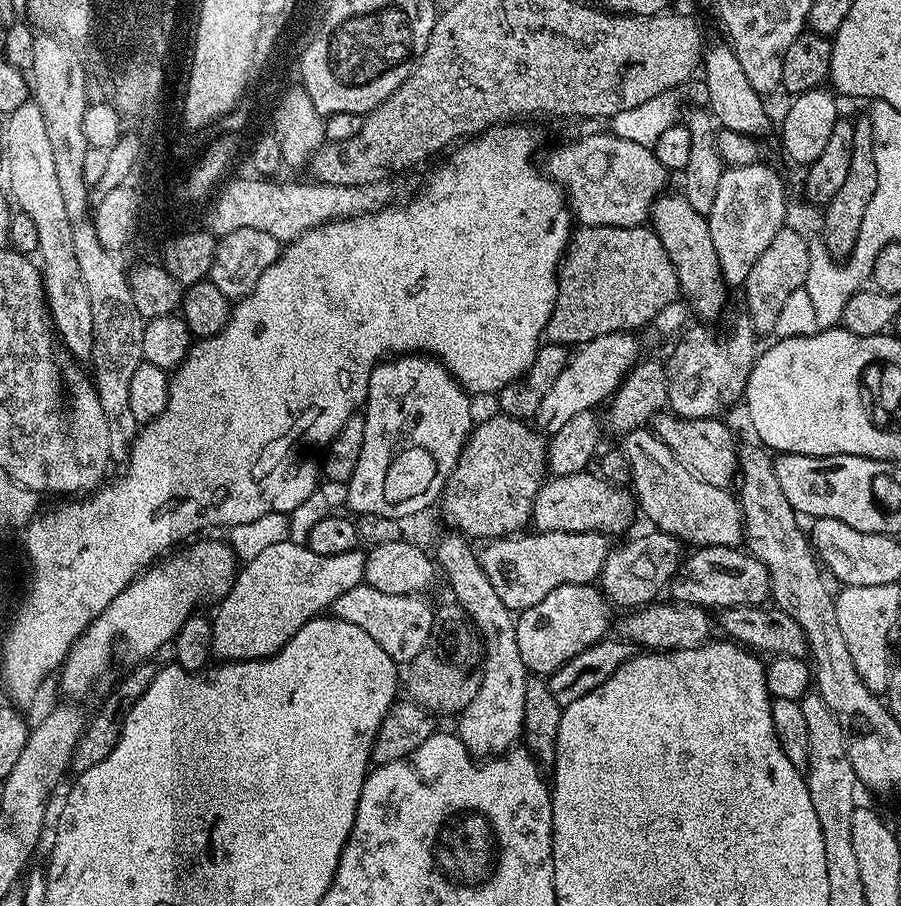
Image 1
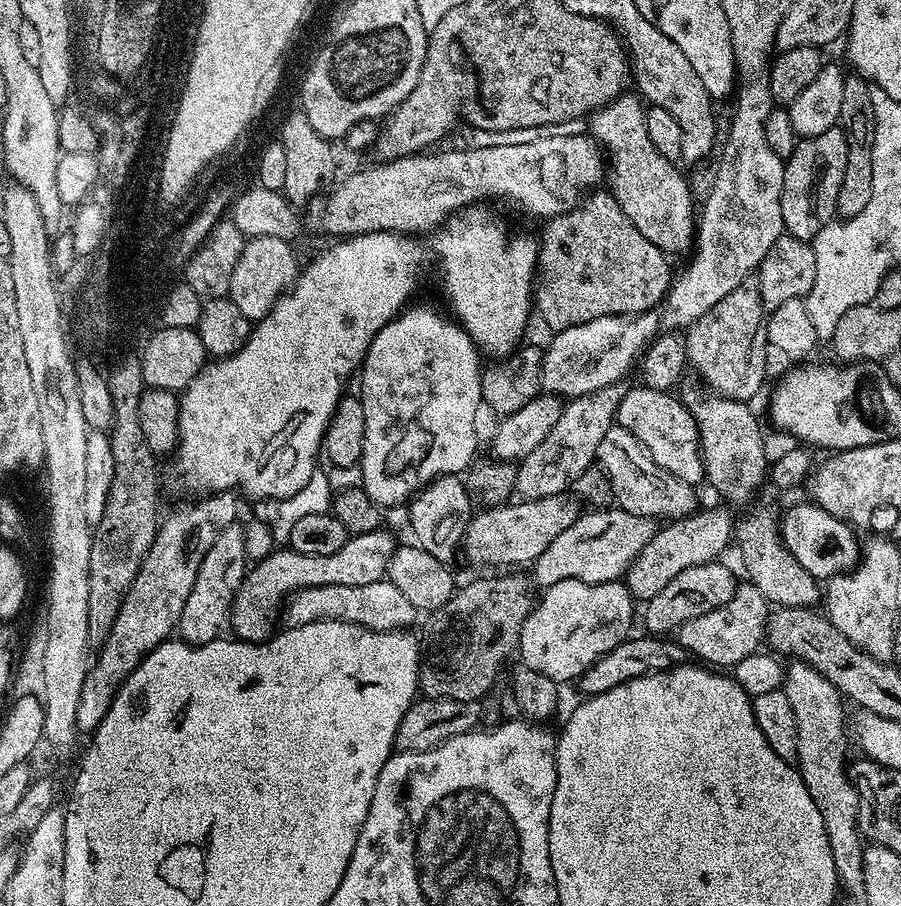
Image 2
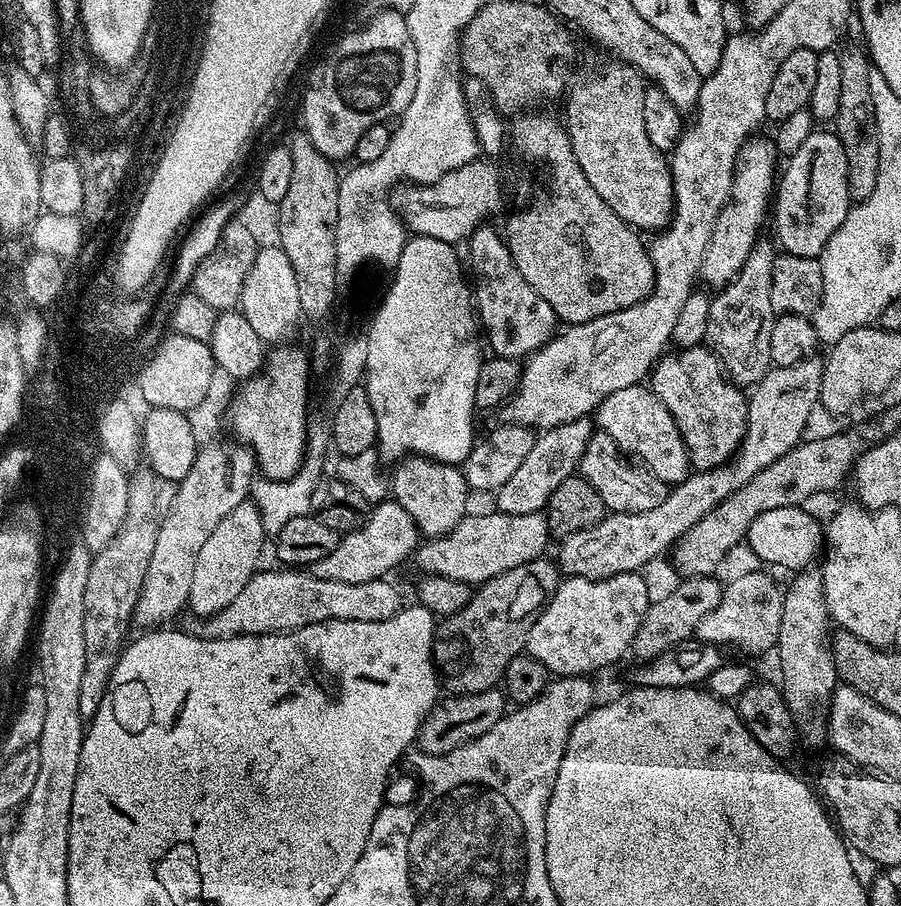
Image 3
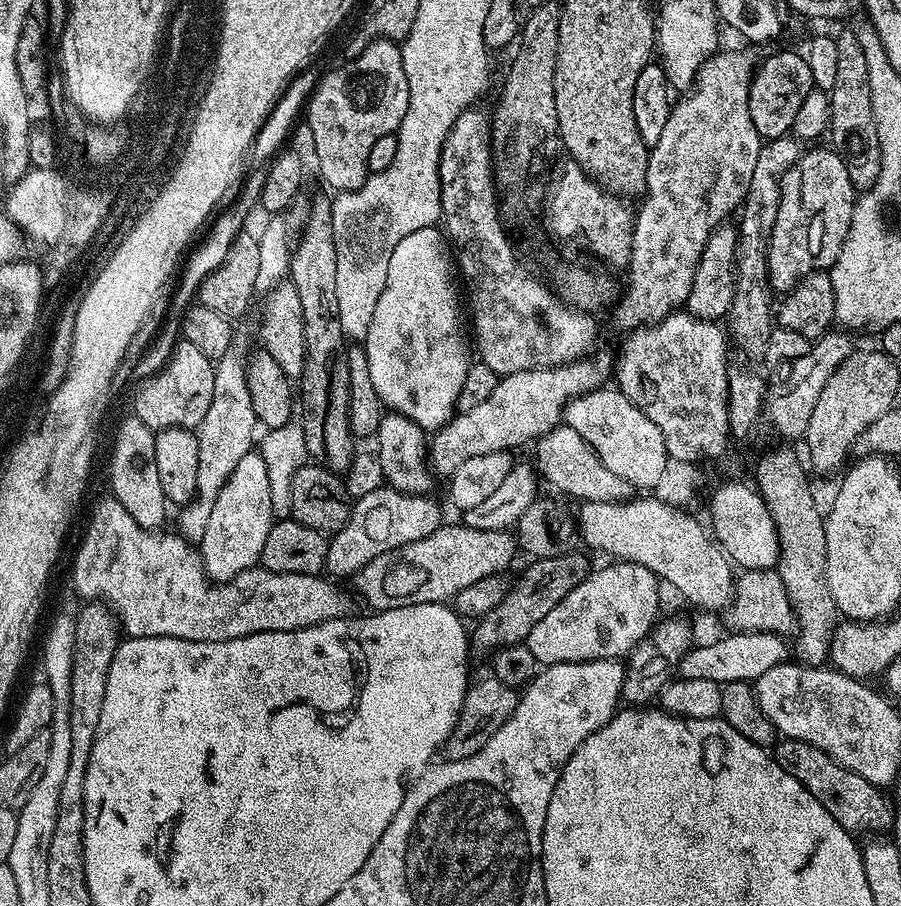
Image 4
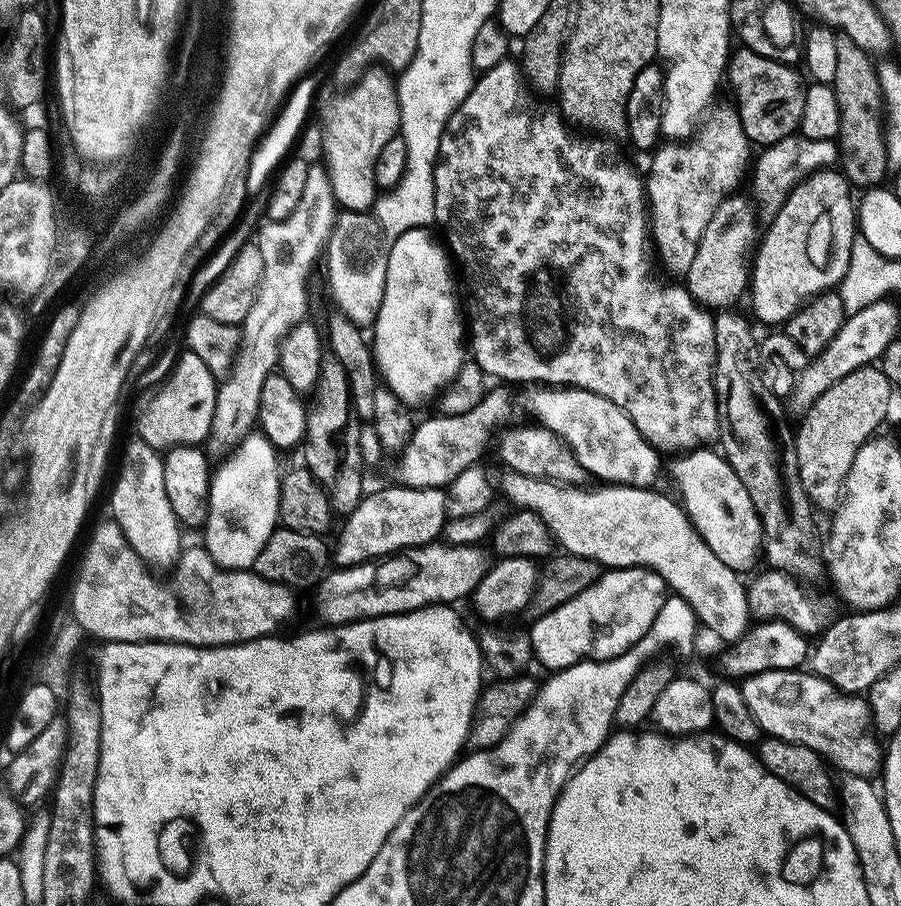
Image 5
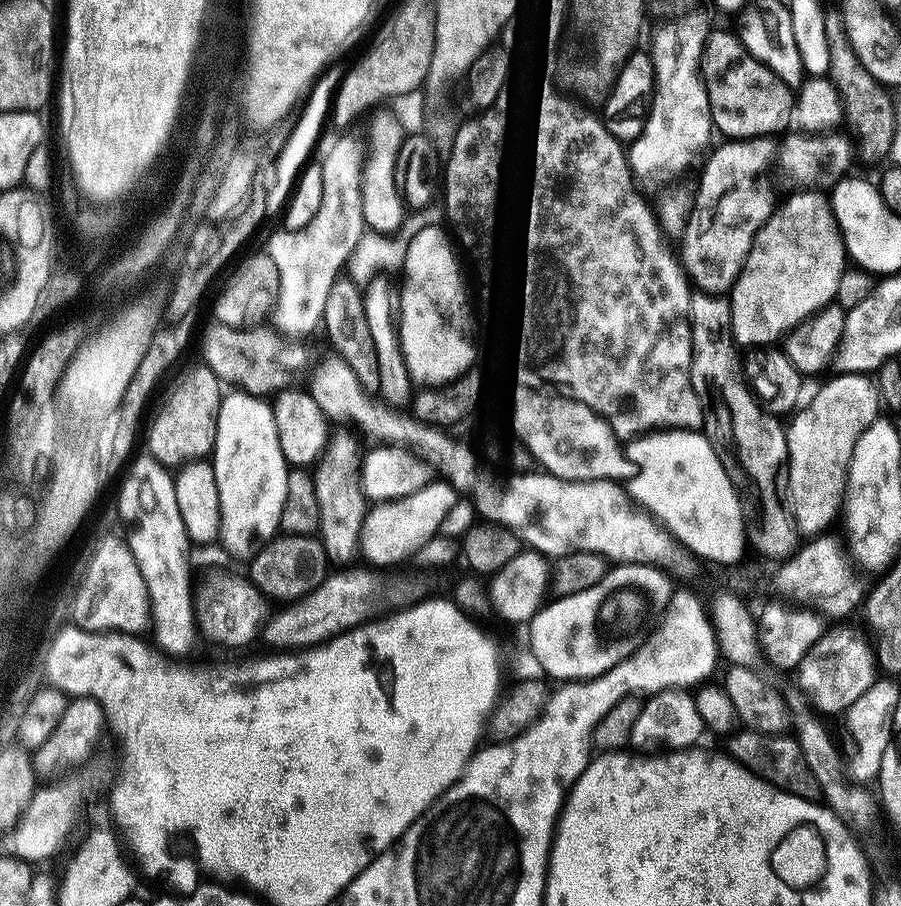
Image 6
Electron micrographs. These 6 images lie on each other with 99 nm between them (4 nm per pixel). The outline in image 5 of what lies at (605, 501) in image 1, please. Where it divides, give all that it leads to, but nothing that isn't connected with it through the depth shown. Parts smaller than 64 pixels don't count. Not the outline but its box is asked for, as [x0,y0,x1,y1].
[315,542,490,626]

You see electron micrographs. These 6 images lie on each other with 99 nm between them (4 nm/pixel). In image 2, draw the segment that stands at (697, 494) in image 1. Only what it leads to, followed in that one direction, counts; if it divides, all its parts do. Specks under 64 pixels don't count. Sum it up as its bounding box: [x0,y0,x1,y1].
[596,423,697,522]

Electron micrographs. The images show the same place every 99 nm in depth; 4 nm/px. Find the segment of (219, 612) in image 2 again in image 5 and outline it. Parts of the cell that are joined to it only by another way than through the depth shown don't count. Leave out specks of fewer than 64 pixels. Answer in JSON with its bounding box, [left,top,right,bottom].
[202,430,282,572]

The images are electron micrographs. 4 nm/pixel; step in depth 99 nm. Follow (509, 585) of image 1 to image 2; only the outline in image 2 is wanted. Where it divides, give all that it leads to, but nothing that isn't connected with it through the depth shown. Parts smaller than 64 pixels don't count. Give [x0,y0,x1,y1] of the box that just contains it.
[531,506,657,589]

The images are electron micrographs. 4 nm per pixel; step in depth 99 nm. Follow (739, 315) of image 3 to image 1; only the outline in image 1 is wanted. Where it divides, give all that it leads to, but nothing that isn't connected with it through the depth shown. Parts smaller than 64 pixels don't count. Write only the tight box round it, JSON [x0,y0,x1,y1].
[666,318,758,420]

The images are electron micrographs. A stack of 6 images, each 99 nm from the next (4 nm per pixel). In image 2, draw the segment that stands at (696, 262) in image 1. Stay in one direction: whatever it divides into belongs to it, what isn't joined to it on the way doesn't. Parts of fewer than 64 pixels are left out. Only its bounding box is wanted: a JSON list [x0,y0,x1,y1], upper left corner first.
[590,94,698,254]

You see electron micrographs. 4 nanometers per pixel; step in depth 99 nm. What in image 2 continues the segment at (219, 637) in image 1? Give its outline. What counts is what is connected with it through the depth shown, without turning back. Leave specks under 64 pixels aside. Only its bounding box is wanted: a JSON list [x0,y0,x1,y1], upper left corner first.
[230,530,398,644]

